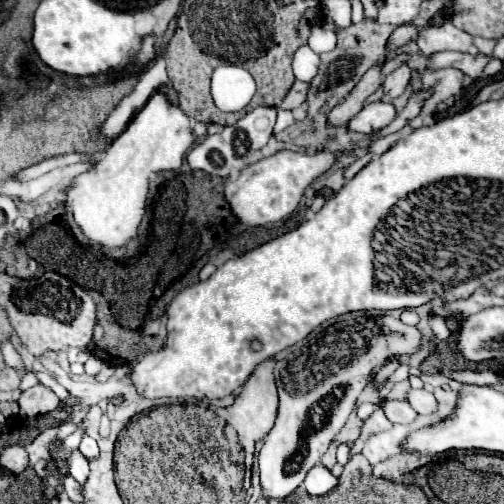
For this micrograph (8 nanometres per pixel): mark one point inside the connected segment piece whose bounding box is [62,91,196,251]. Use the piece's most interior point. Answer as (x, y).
(109, 202)

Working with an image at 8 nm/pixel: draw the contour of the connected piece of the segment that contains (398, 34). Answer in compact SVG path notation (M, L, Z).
M400 25L400 27L396 27L394 33L392 33L390 39L388 39L384 57L386 57L388 53L396 51L398 47L402 47L402 45L406 45L406 43L410 43L410 41L416 41L416 39L418 39L418 27L416 27L416 25Z

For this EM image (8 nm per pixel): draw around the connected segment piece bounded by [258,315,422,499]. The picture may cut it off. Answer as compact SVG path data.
M358 317L344 319L314 335L296 353L276 361L274 377L280 395L278 419L264 437L260 449L260 481L266 497L288 497L306 477L306 473L328 451L336 433L344 427L354 401L372 379L372 375L390 359L416 353L422 337L416 327L404 325L398 317Z

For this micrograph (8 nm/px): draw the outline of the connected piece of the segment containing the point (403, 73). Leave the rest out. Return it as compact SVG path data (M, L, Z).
M402 65L400 69L396 69L394 73L390 73L386 79L384 79L384 99L394 99L394 97L400 97L406 89L410 81L410 69L408 65Z

